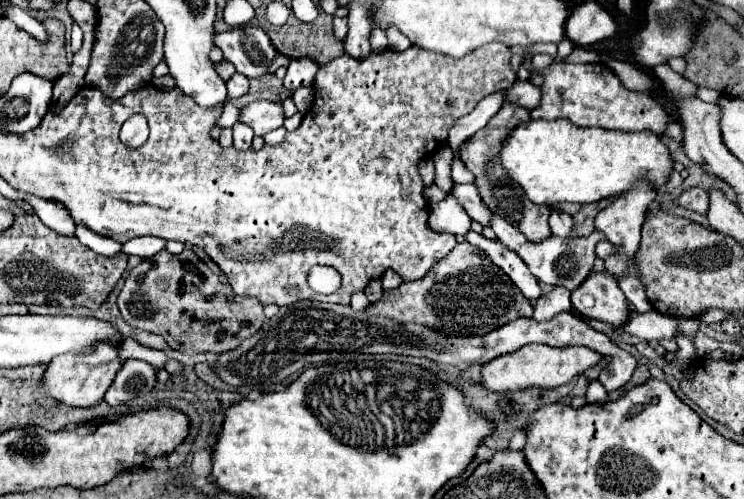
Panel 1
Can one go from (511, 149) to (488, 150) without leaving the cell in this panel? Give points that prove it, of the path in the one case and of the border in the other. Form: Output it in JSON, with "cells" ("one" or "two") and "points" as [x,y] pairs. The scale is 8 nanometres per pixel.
{"cells":"two","points":[[521,124],[518,124],[512,131],[509,131],[508,137],[505,137],[499,151],[501,167],[505,170],[505,175],[509,177]]}

